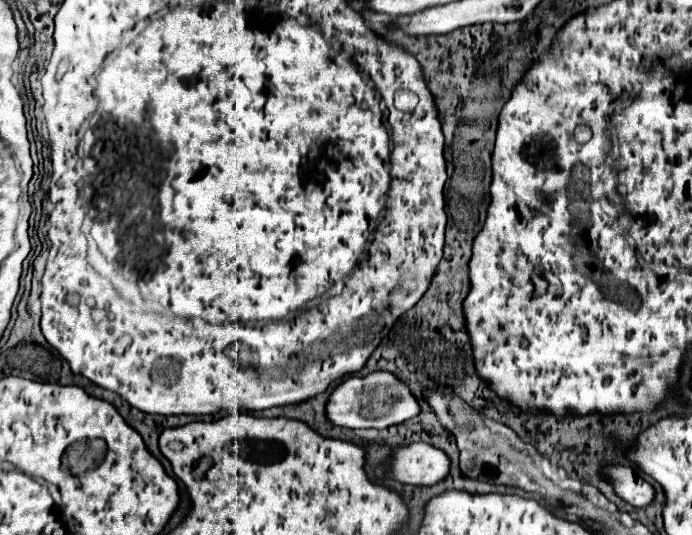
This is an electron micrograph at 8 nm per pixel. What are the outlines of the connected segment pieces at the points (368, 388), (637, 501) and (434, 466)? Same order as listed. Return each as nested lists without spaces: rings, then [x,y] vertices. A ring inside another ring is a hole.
[[[374,371],[374,373],[368,373],[366,377],[350,377],[344,383],[340,383],[344,379],[335,381],[325,393],[320,394],[331,394],[334,390],[326,405],[328,419],[334,425],[348,427],[348,429],[368,429],[368,427],[386,429],[392,425],[400,425],[400,423],[420,415],[420,411],[422,411],[418,405],[418,399],[410,391],[410,387],[390,371]]]
[[[608,465],[602,473],[614,485],[616,495],[620,495],[632,507],[648,507],[654,501],[654,487],[642,481],[642,477],[636,475],[636,471],[632,471],[630,467]]]
[[[412,443],[398,447],[388,471],[386,467],[380,467],[380,473],[400,483],[430,487],[450,475],[450,459],[444,451],[428,443]]]

